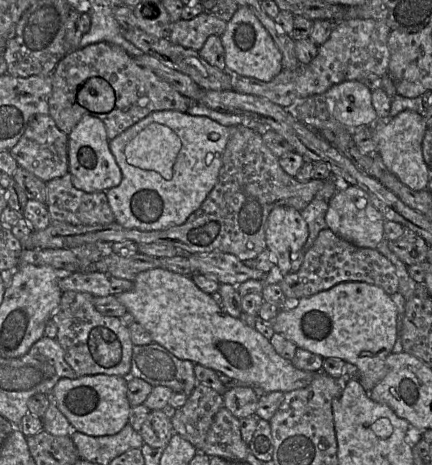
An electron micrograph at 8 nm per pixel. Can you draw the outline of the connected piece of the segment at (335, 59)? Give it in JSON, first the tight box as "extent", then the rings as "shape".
{"extent":[232,19,390,111],"shape":[[[374,19],[342,20],[334,24],[328,40],[318,47],[316,57],[297,69],[283,69],[272,81],[263,82],[251,77],[235,76],[232,90],[254,95],[277,104],[286,111],[296,100],[316,94],[325,94],[332,86],[344,81],[360,81],[369,75],[382,77],[388,72],[390,50],[388,40],[390,28],[382,21]]]}

